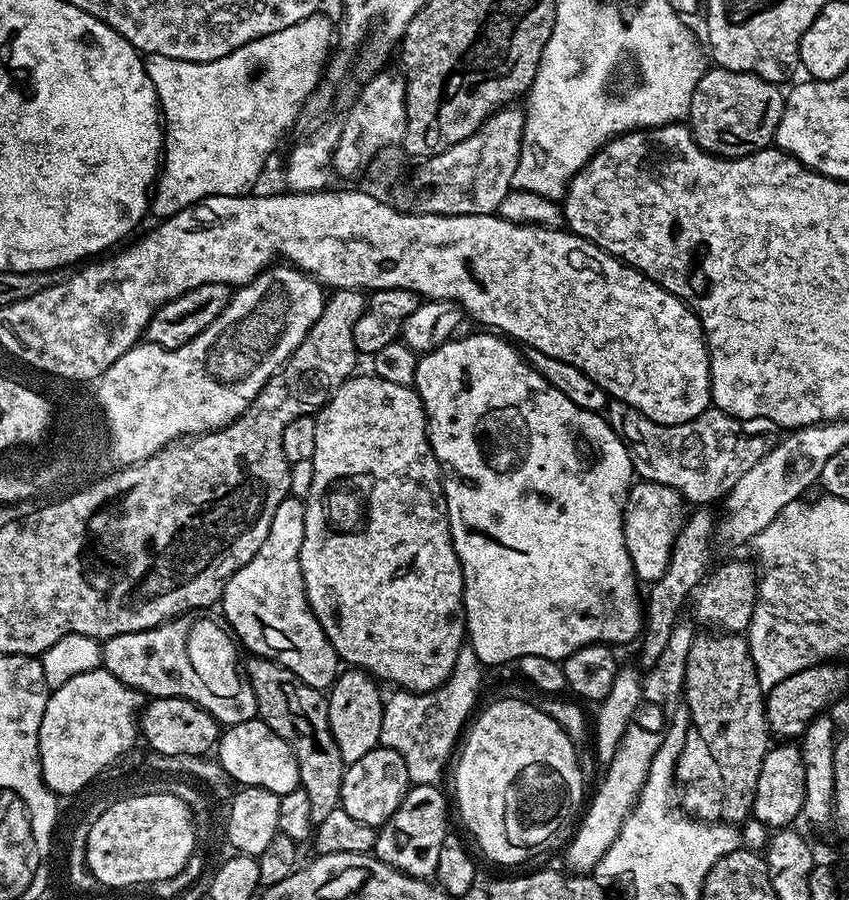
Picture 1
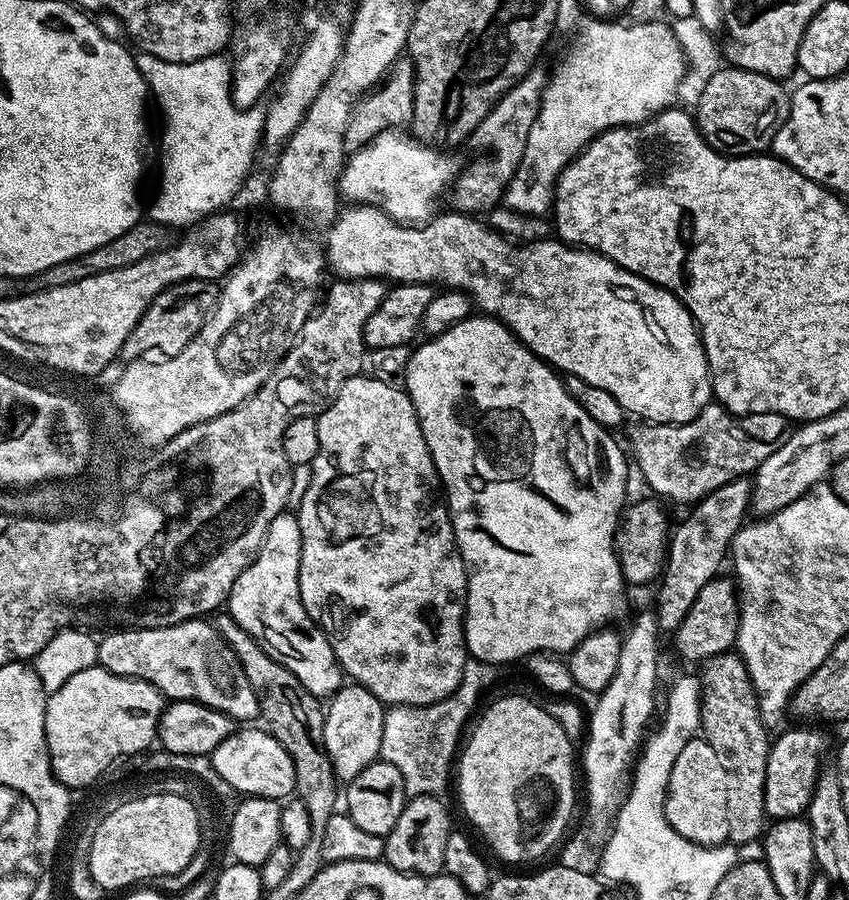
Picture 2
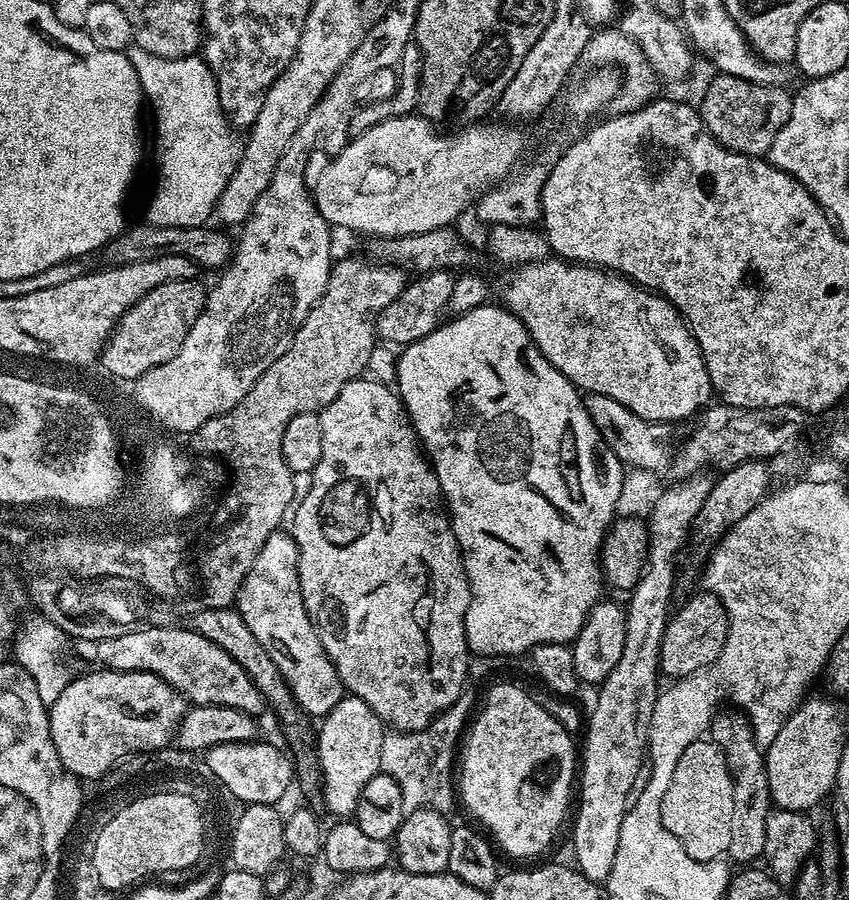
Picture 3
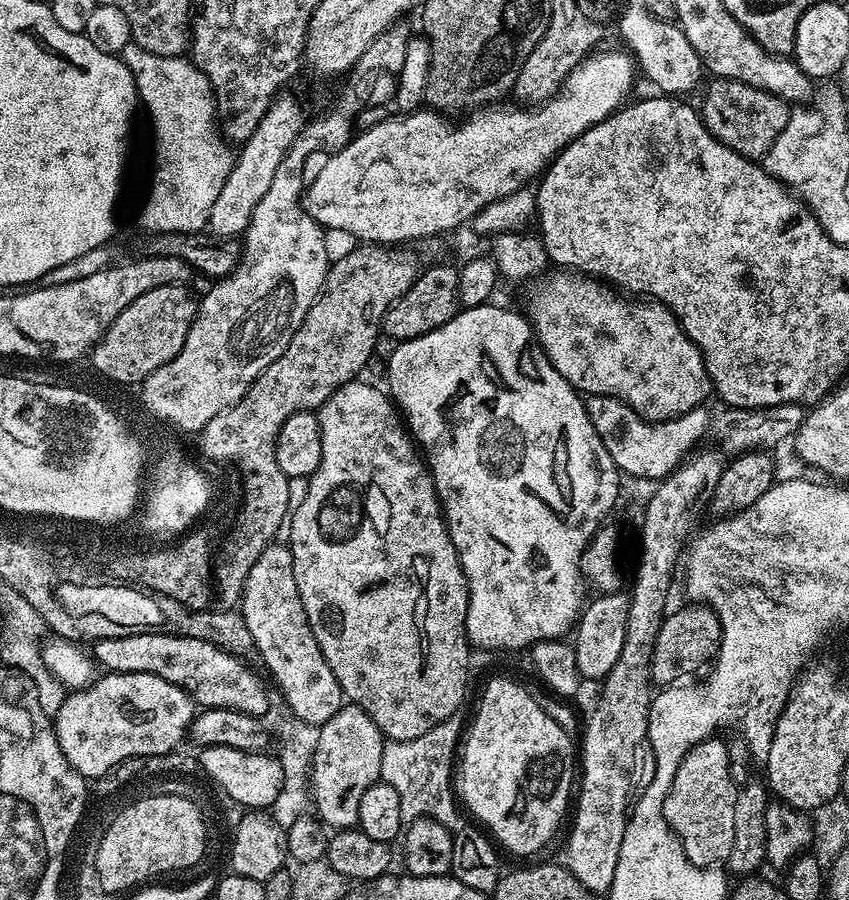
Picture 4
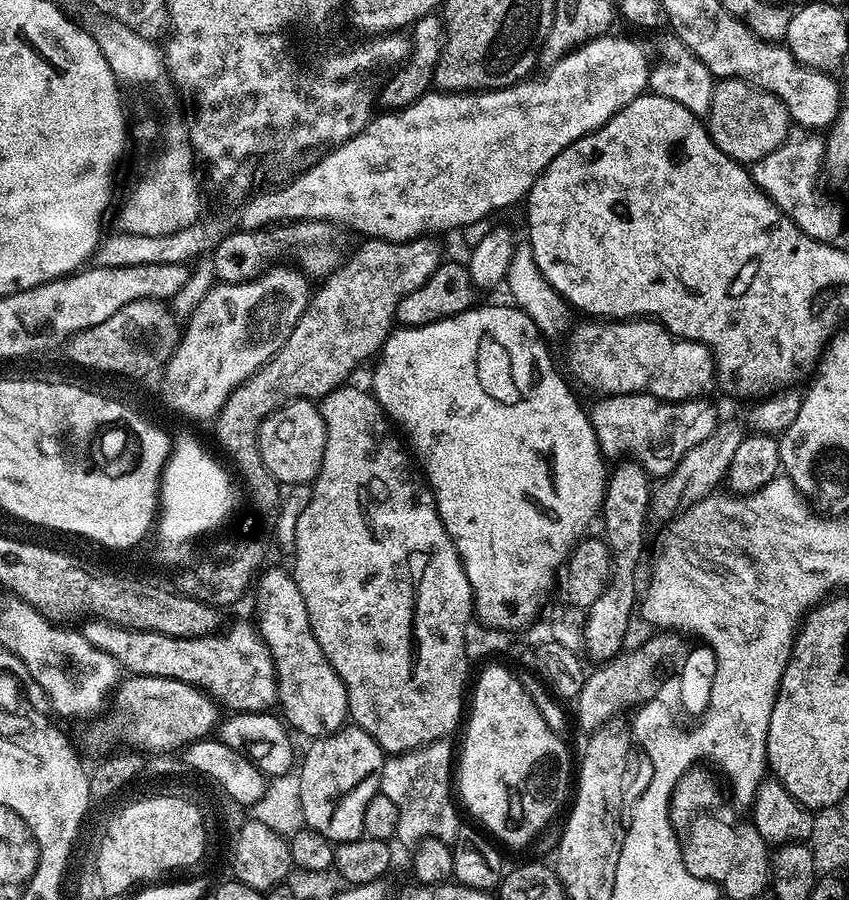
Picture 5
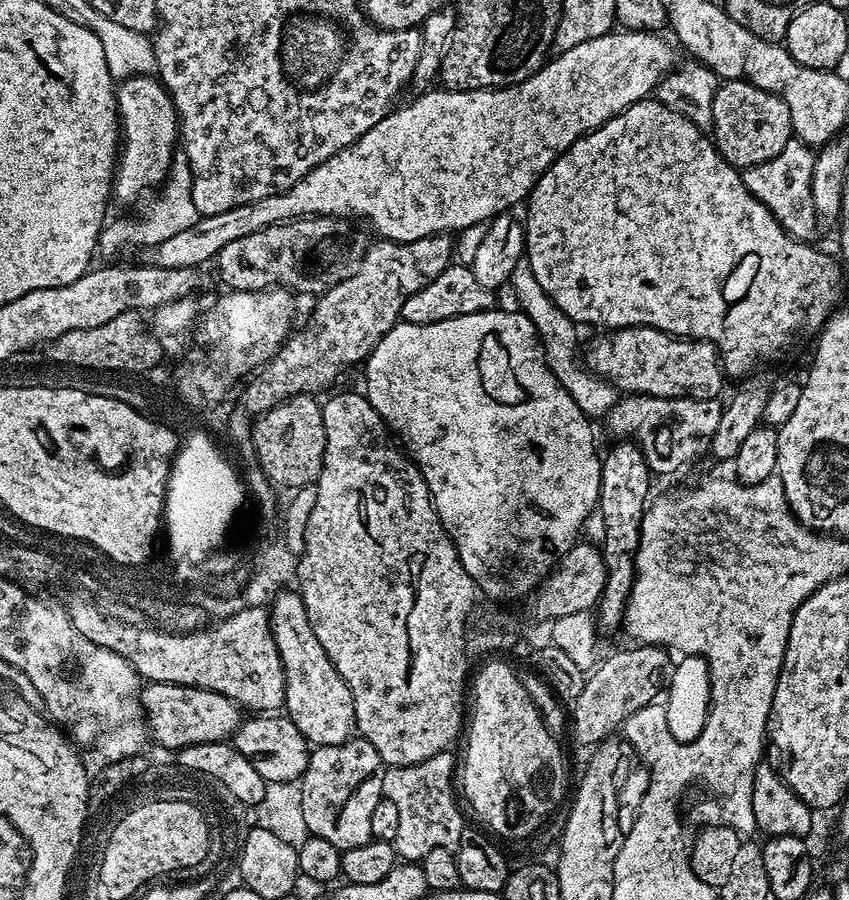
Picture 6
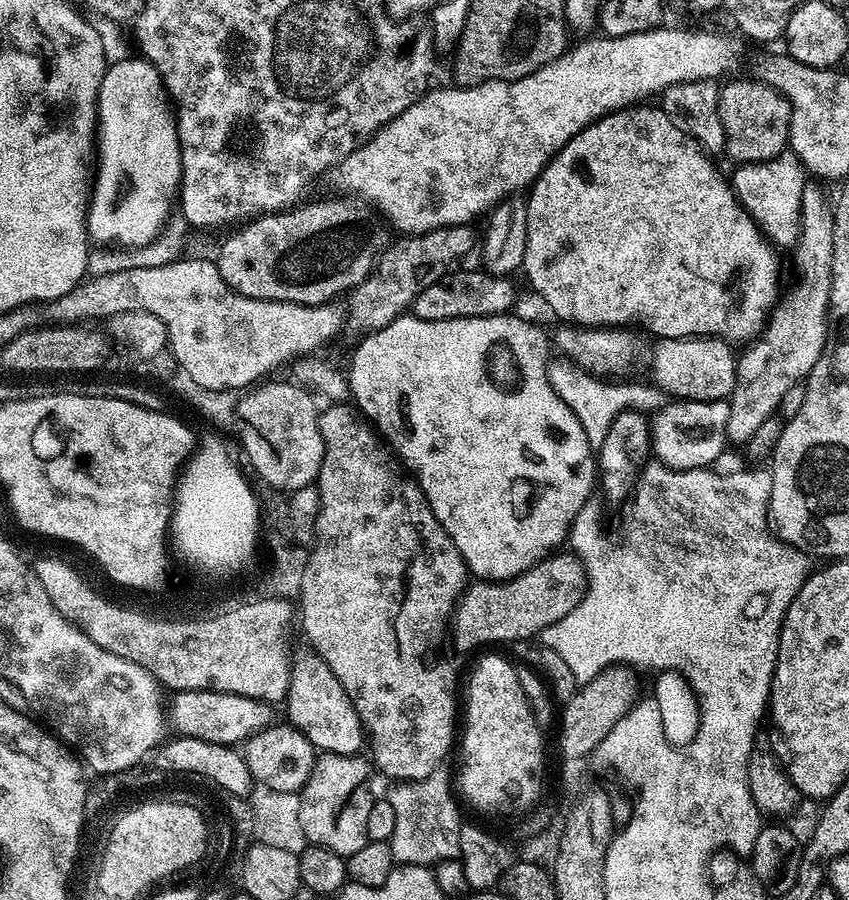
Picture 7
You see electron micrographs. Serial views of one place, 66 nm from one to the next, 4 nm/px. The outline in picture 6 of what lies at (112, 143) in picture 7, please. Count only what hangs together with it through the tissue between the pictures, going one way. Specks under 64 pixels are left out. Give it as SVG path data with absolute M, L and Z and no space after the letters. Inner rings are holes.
M152 74L121 79L116 88L116 110L120 114L122 147L118 152L118 163L114 173L114 196L124 204L132 204L151 184L156 186L161 183L168 165L172 163L172 147L175 144L177 147L178 144L178 117L167 88Z

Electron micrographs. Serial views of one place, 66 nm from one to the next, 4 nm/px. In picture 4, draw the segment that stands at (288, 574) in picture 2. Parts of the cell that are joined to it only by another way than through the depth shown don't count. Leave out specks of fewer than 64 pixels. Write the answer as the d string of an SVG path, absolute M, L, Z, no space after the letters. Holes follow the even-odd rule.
M271 543L262 550L258 562L250 568L250 574L244 583L243 597L238 605L239 611L246 618L246 626L250 630L255 651L260 651L264 664L270 675L276 679L275 687L279 689L289 704L290 710L302 718L304 722L317 726L325 724L345 703L346 697L338 686L338 678L334 678L334 670L326 662L318 642L308 625L306 610L302 606L302 598L298 594L298 582L294 582L294 562L292 549L287 544Z

